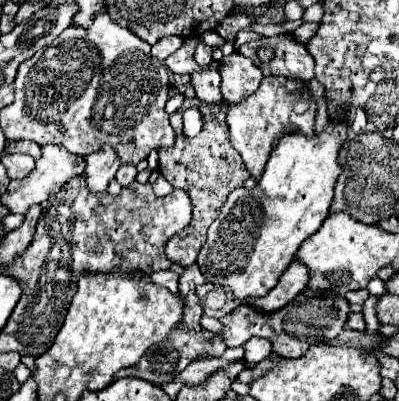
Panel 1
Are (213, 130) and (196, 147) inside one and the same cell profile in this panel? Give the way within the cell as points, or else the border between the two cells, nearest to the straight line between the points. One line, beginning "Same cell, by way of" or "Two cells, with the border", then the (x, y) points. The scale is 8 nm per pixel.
Same cell, by way of (203, 141)

